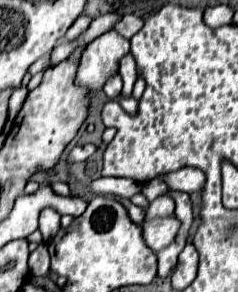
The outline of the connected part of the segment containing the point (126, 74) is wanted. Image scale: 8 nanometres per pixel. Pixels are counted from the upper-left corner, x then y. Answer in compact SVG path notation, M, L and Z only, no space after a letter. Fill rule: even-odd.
M127 55L121 63L121 77L123 77L123 91L121 95L123 97L131 97L133 93L133 83L137 79L137 73L135 73L135 67L133 67L133 57Z

